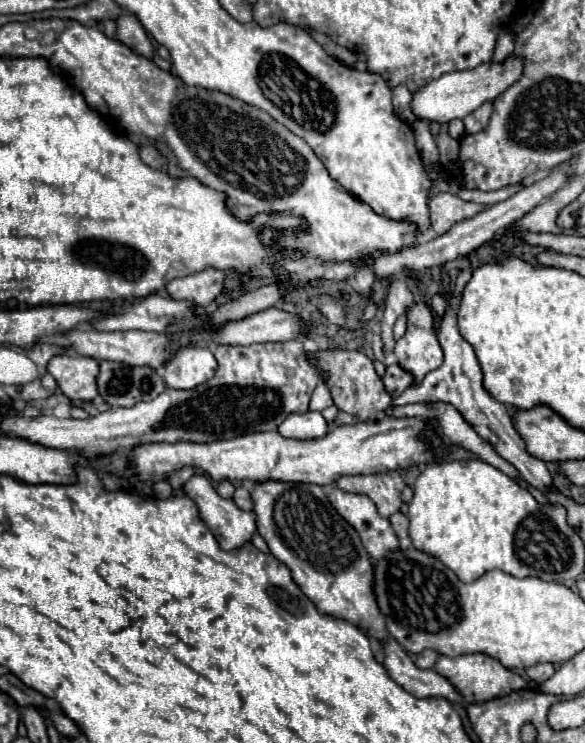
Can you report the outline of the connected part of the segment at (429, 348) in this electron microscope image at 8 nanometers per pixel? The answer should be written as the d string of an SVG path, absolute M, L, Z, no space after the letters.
M410 304L406 316L406 334L400 340L396 340L394 352L398 364L414 376L414 382L420 382L430 370L436 370L440 366L442 348L436 338L434 314L428 304Z

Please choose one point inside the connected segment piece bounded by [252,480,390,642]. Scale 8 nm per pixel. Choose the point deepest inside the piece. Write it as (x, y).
(328, 561)

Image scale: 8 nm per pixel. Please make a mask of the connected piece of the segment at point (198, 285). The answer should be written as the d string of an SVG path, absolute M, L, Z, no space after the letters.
M206 268L184 278L174 278L172 282L168 282L166 290L174 300L190 300L194 308L204 308L222 292L224 282L226 282L224 270Z

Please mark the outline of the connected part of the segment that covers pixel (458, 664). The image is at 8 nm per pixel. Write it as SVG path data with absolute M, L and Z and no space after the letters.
M464 654L464 656L458 656L458 658L440 656L434 670L438 674L442 674L444 678L448 678L458 688L458 692L464 696L464 700L468 704L488 702L492 698L502 698L502 696L508 696L510 692L528 688L528 680L524 680L520 674L504 668L498 660L494 660L486 654Z

